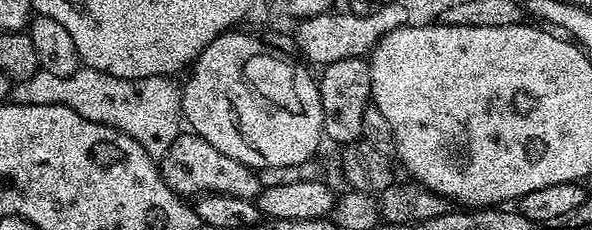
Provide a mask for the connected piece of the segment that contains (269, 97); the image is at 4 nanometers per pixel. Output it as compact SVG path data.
M227 31L220 34L212 43L208 43L208 47L204 47L204 51L199 55L198 60L194 62L189 70L190 78L187 79L186 85L182 89L182 116L185 124L189 126L193 132L199 137L208 139L208 143L212 143L212 147L216 147L216 151L224 151L224 155L232 155L232 159L236 159L240 163L250 166L251 169L259 171L268 167L287 167L293 164L304 164L309 162L317 151L318 144L323 144L324 134L322 132L322 108L320 107L320 95L318 94L317 80L312 76L311 70L305 64L297 65L287 54L268 47L257 36L249 37L246 33L238 33L239 31Z

